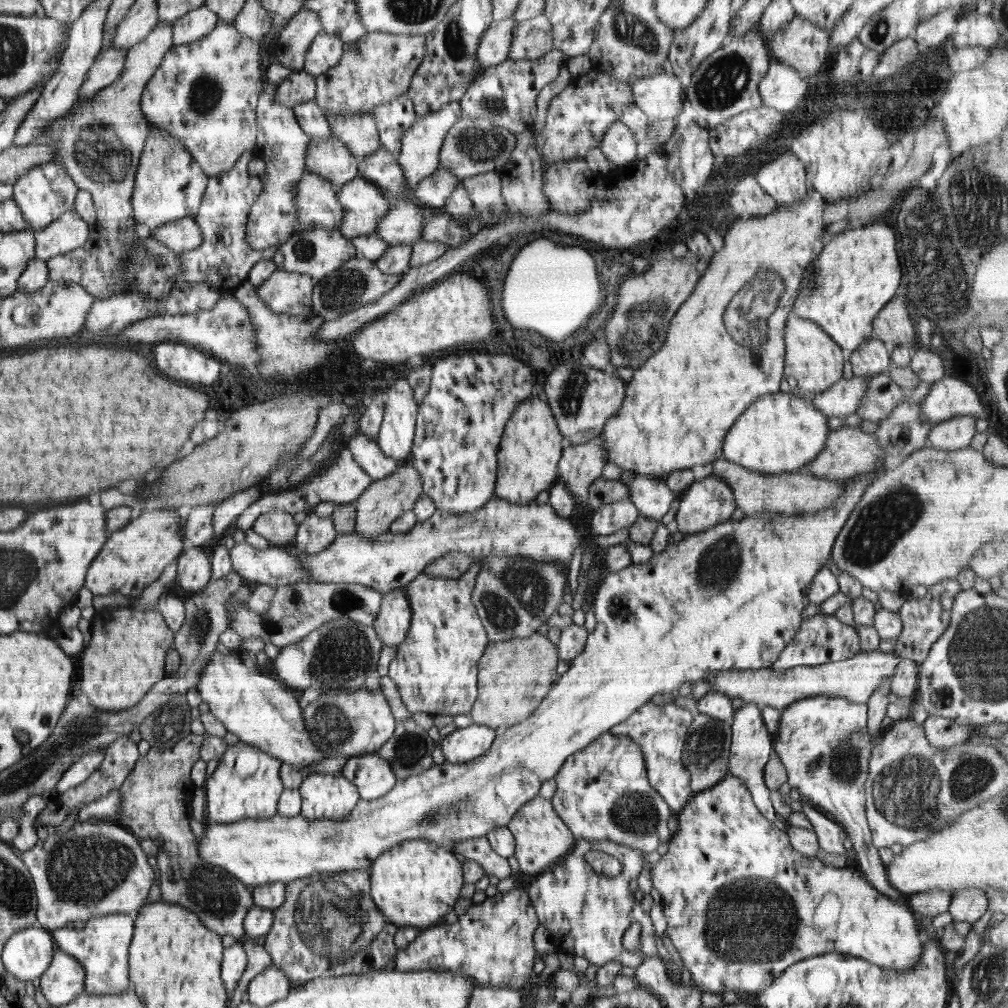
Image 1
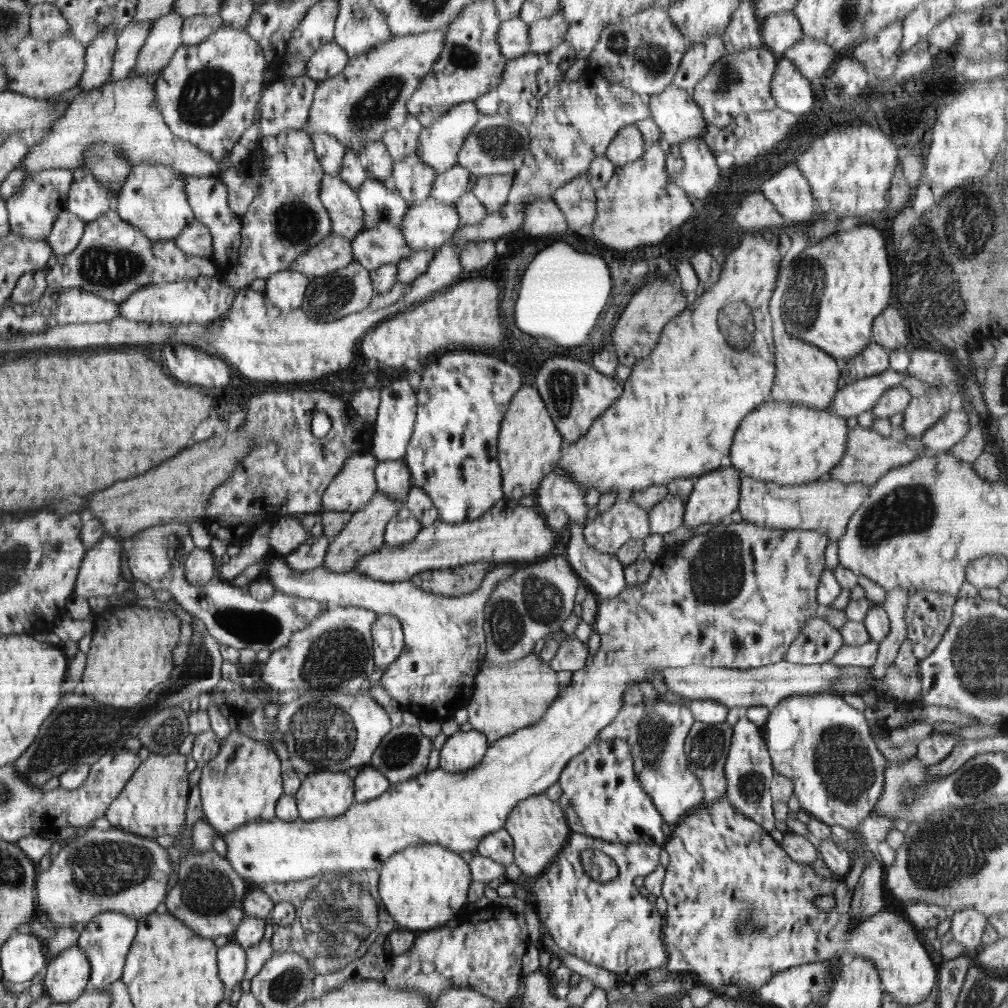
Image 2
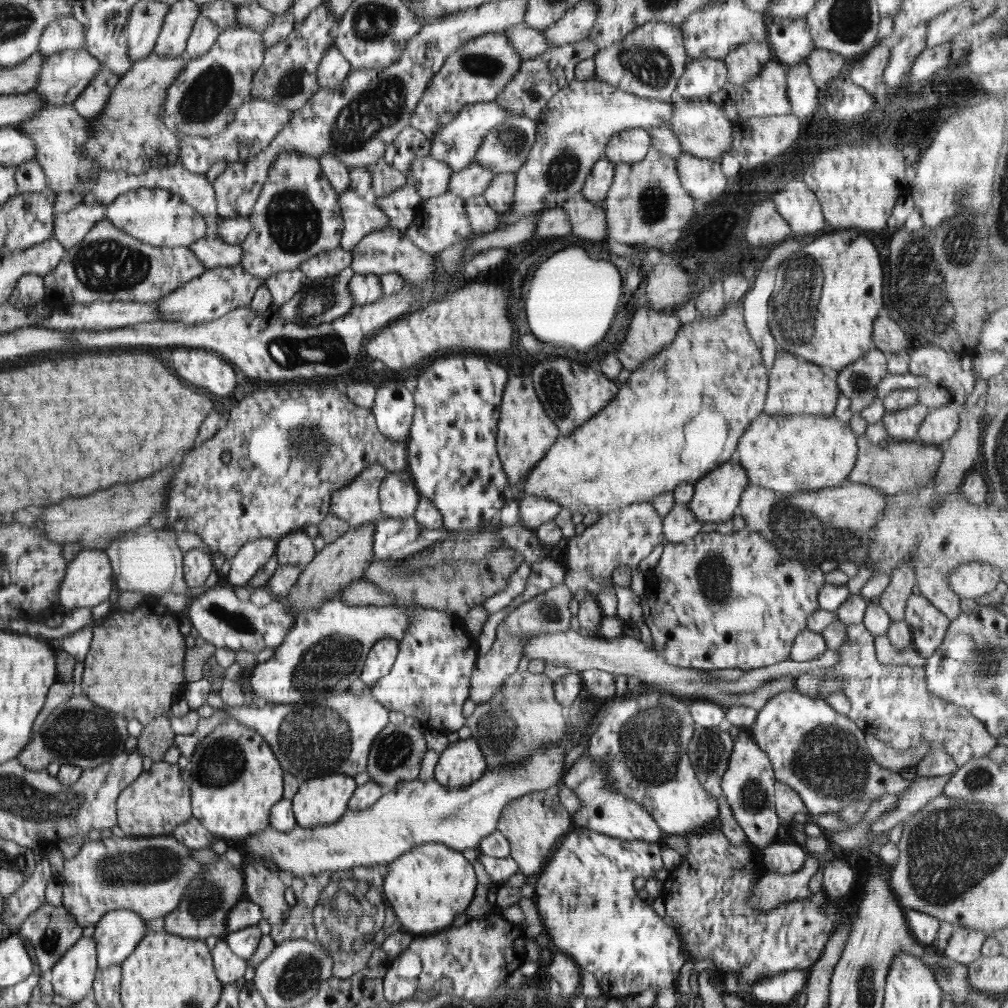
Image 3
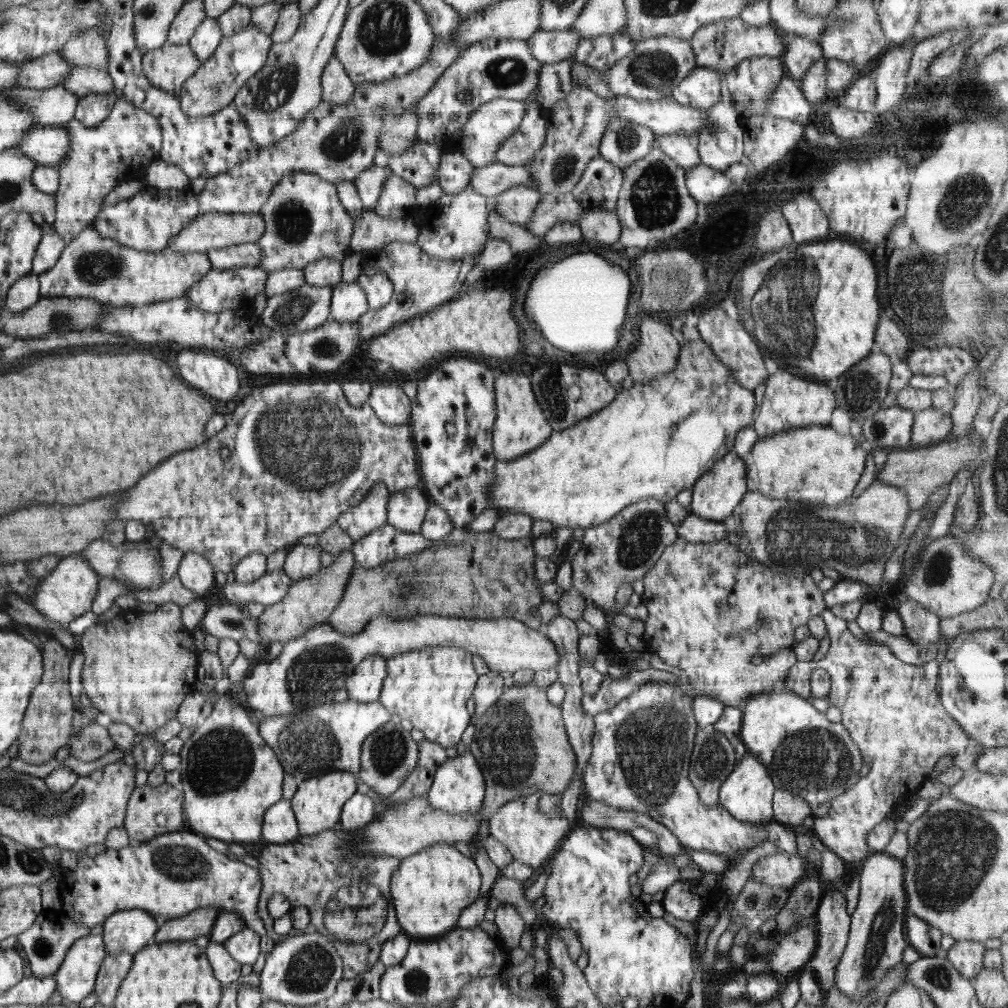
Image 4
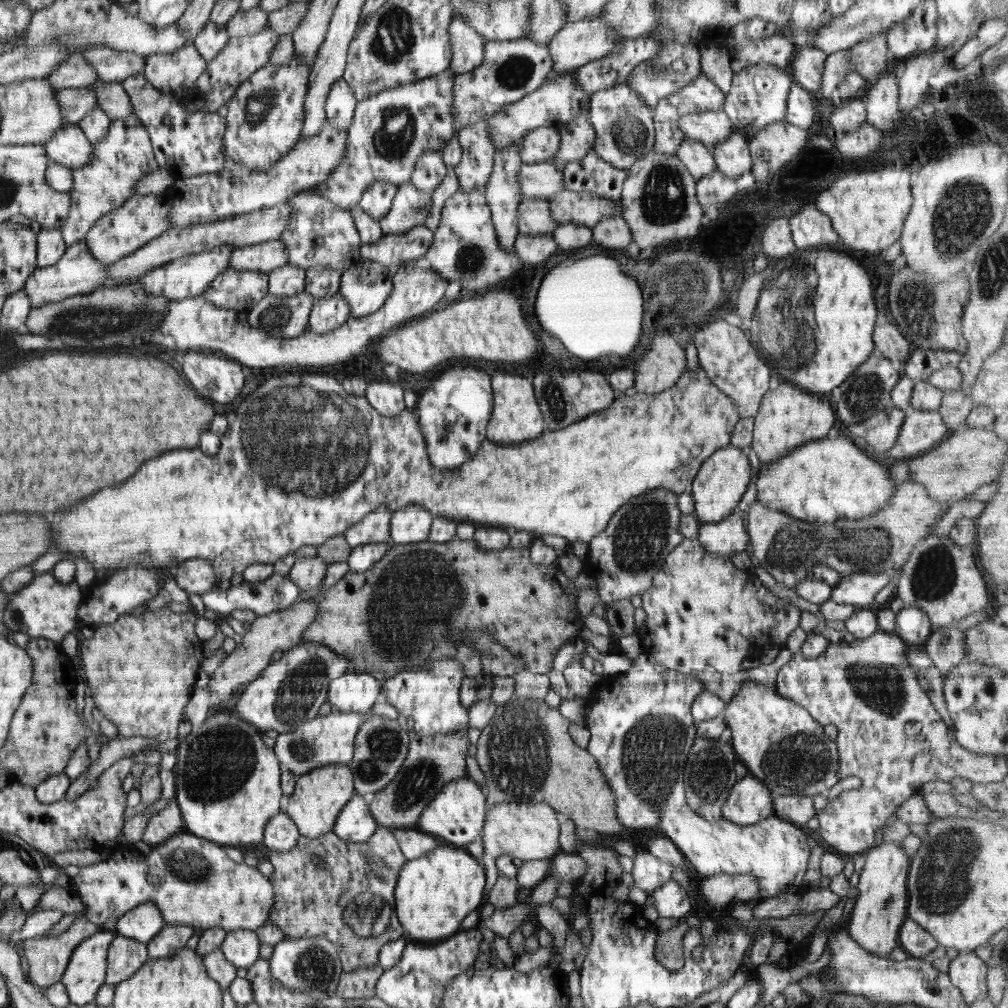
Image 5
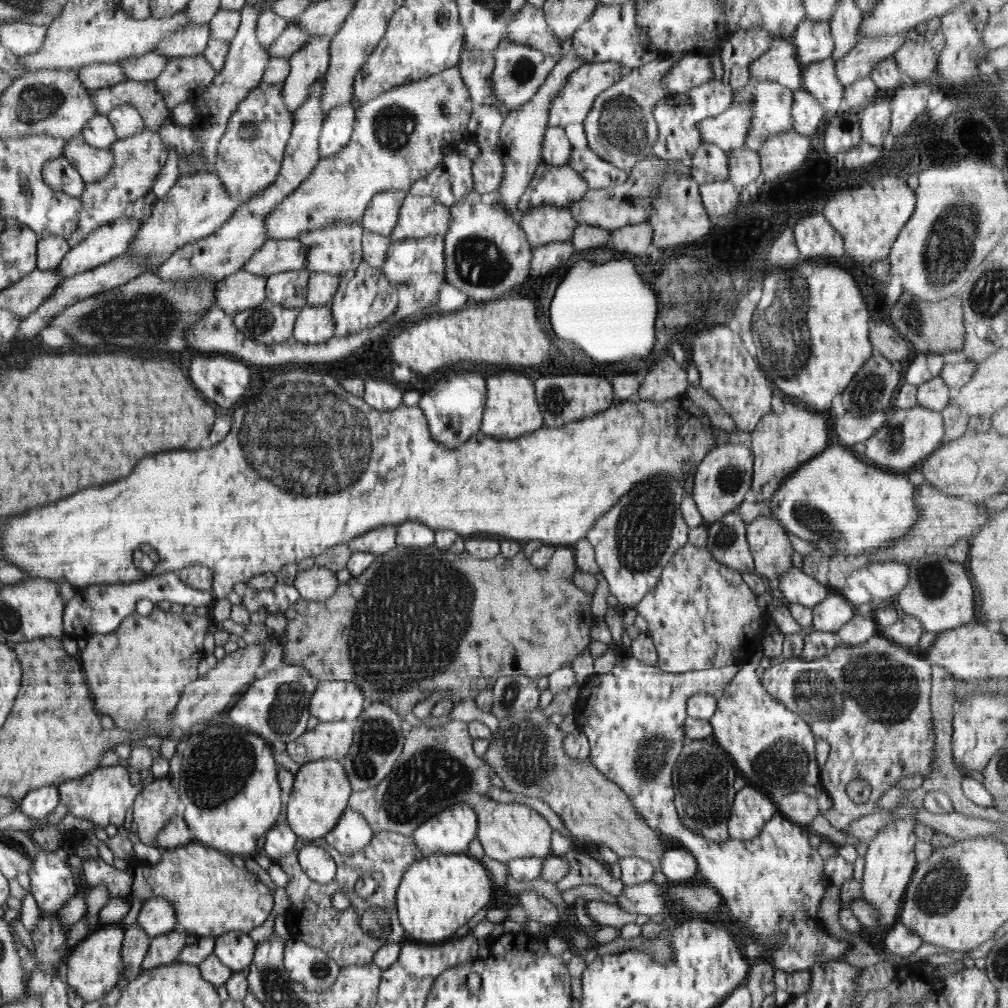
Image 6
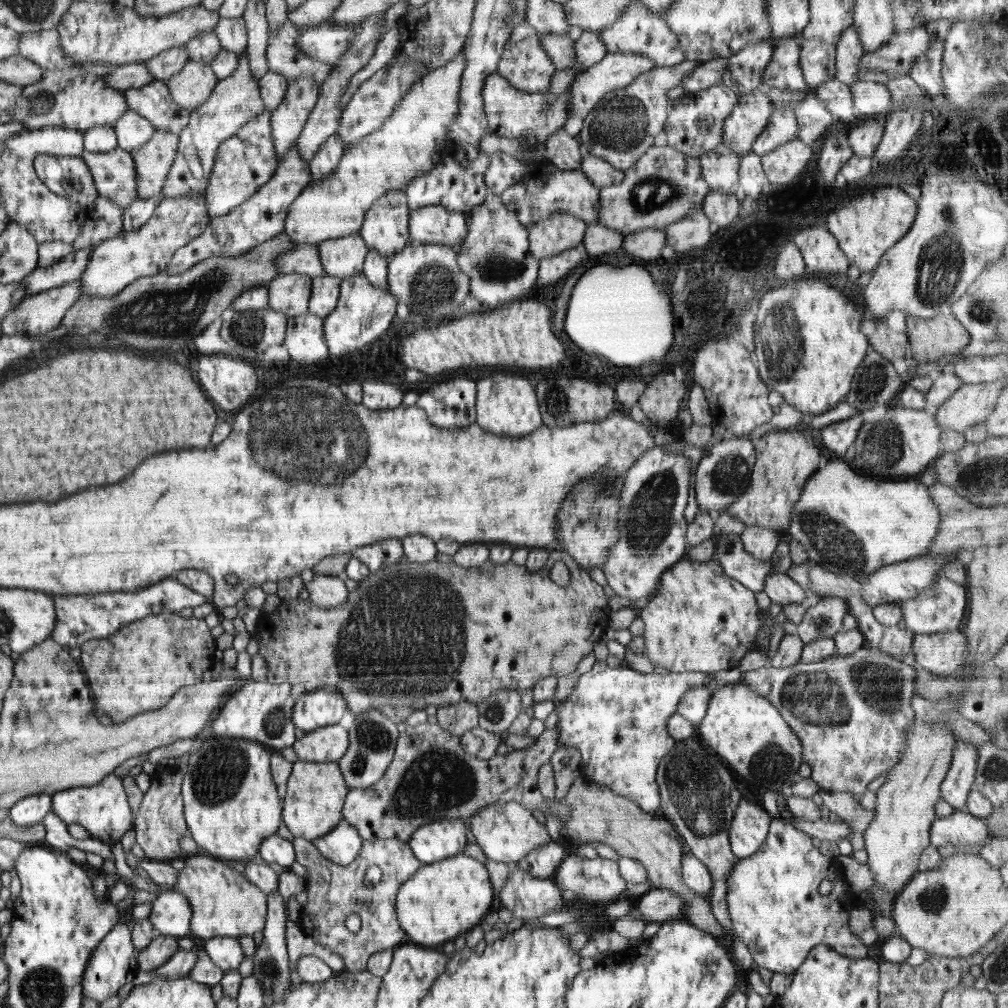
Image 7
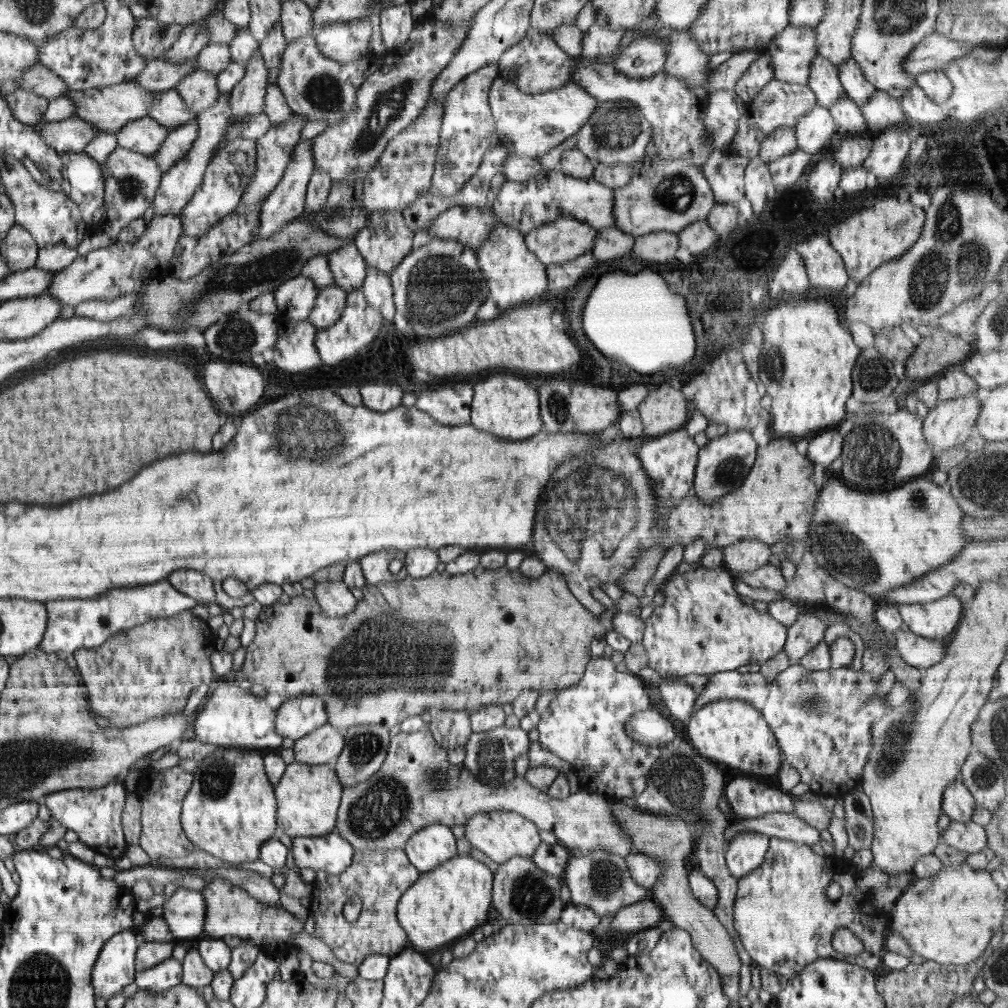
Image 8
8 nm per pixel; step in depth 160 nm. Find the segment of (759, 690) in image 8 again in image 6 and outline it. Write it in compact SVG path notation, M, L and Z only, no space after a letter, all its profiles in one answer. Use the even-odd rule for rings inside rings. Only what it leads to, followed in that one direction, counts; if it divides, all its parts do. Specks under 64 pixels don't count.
M875 634L872 638L869 638L866 643L852 646L838 645L836 649L830 651L825 657L815 658L812 662L806 662L806 659L801 656L788 658L781 664L776 664L765 669L761 683L766 689L766 692L768 692L774 700L780 701L788 710L796 713L808 724L816 741L821 738L821 740L825 740L830 745L826 762L820 769L819 782L821 788L827 791L832 797L833 807L826 811L821 811L820 813L822 813L826 817L826 820L840 832L843 832L844 829L847 829L848 825L851 825L860 817L876 812L876 810L878 810L877 800L888 789L891 789L892 785L898 782L900 778L906 778L906 776L912 776L912 774L922 774L925 779L927 774L931 773L931 764L933 763L933 756L935 755L935 727L934 721L932 721L931 708L931 664L913 650L896 645L892 640L883 635ZM856 778L866 780L866 782L870 784L870 788L872 788L868 800L860 804L854 803L846 793L848 782L852 782L852 780L856 780Z

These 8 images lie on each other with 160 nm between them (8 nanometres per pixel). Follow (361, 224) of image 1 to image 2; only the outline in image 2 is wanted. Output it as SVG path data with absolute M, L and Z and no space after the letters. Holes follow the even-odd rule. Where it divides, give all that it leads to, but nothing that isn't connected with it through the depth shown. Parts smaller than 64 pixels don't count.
M370 178L363 182L357 193L364 209L364 229L377 222L399 224L411 205L398 190Z

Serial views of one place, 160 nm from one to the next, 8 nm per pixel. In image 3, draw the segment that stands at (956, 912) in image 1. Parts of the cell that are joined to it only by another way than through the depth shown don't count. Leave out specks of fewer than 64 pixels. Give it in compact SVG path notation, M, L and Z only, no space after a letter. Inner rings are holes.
M966 927L955 928L947 946L944 947L944 956L967 965L981 957L980 949L986 940L982 931L974 931Z

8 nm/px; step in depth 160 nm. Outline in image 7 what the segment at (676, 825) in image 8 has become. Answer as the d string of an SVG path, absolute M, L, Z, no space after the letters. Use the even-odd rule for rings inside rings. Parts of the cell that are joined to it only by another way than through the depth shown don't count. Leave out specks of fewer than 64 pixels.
M582 776L574 779L572 786L566 793L564 801L571 810L567 824L568 836L577 844L600 842L610 846L619 857L628 857L638 860L647 871L651 889L664 889L678 893L684 901L684 916L694 927L713 936L724 938L726 932L716 921L711 904L702 895L693 893L682 882L682 842L676 826L668 818L660 818L652 813L643 811L628 797L614 794L608 786L588 781Z

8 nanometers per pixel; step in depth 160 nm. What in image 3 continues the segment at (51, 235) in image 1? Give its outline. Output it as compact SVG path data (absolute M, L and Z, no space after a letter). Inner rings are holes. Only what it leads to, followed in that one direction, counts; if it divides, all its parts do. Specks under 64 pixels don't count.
M98 201L82 203L68 212L56 215L53 236L65 250L80 245L86 233L98 222L104 219L106 207Z

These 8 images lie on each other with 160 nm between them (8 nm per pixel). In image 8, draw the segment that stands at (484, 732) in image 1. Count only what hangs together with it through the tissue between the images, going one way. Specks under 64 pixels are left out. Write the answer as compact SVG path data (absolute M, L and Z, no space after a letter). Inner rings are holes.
M432 824L413 834L404 848L408 861L422 873L460 855L451 827Z

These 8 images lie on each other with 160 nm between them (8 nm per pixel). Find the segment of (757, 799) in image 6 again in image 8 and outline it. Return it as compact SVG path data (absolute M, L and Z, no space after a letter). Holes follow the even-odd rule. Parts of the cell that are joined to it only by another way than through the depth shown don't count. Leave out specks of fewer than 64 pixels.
M743 832L733 836L725 848L726 866L730 875L736 880L752 873L764 862L764 856L769 848L770 838L759 832Z

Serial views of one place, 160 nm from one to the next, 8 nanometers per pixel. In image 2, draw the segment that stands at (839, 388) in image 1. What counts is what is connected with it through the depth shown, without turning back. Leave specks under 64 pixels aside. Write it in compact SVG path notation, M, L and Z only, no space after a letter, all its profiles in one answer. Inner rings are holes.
M888 368L880 375L873 375L848 384L838 390L829 410L836 416L848 419L858 417L878 404L880 397L906 379L907 373L898 373Z

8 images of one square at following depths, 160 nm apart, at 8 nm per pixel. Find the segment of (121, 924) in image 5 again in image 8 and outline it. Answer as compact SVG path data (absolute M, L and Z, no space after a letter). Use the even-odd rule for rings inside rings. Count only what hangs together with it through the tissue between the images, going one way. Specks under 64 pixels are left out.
M178 889L162 905L162 918L174 939L196 939L204 936L206 919L205 898L201 892Z

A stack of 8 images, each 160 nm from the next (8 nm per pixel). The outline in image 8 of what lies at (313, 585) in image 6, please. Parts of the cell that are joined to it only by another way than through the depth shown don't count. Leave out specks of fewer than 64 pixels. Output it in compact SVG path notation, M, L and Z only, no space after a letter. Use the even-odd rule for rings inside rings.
M343 580L316 583L313 592L320 608L332 618L350 614L357 605L356 598Z

